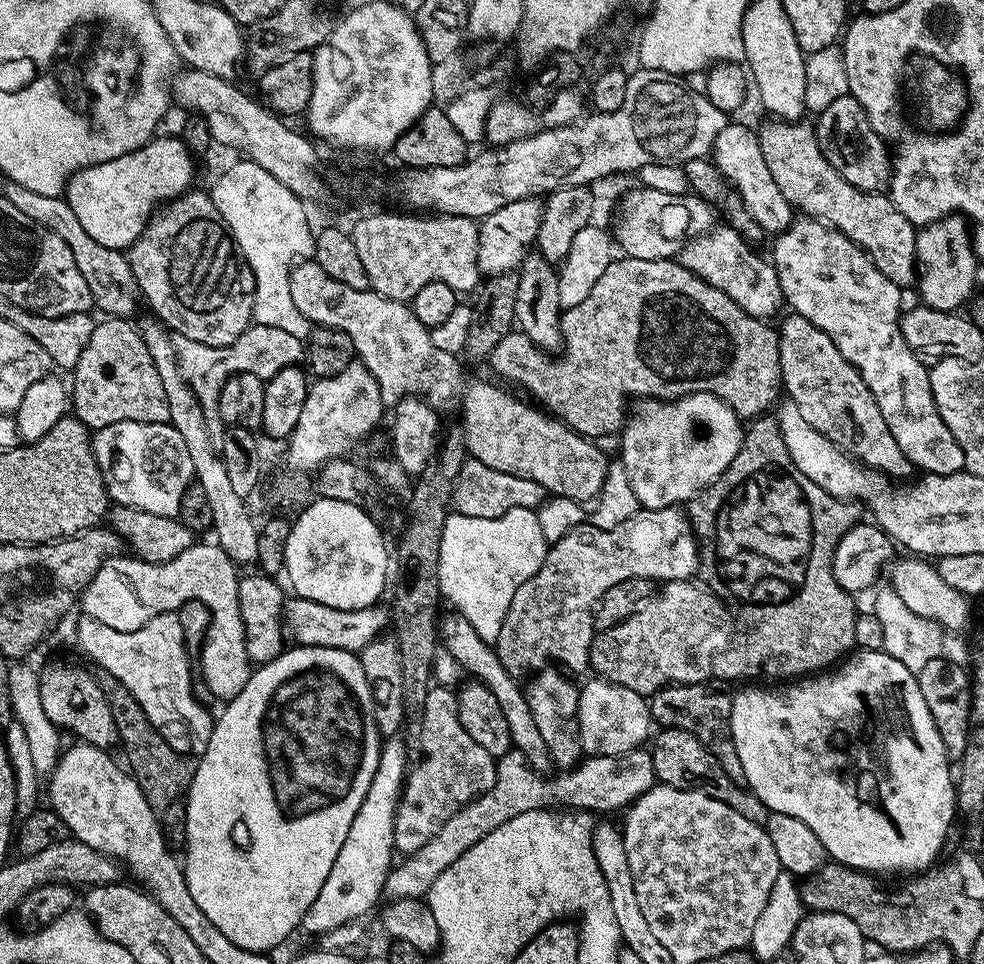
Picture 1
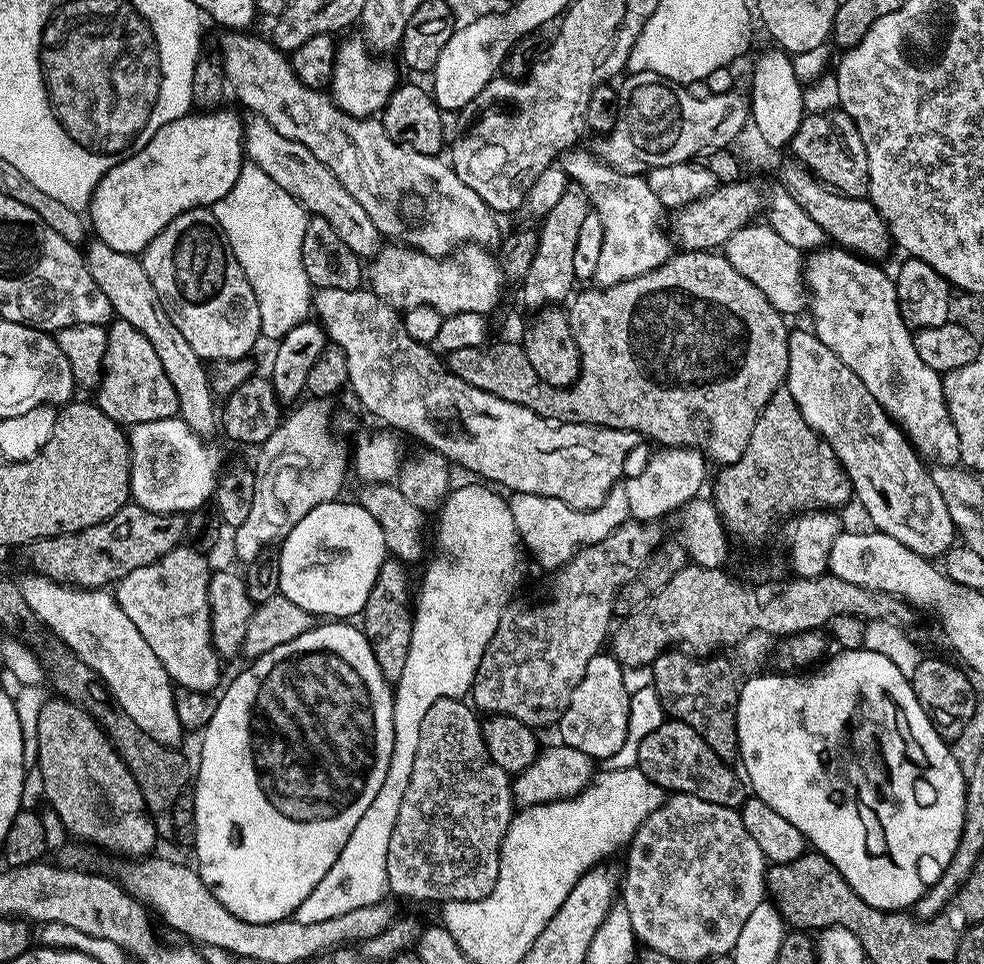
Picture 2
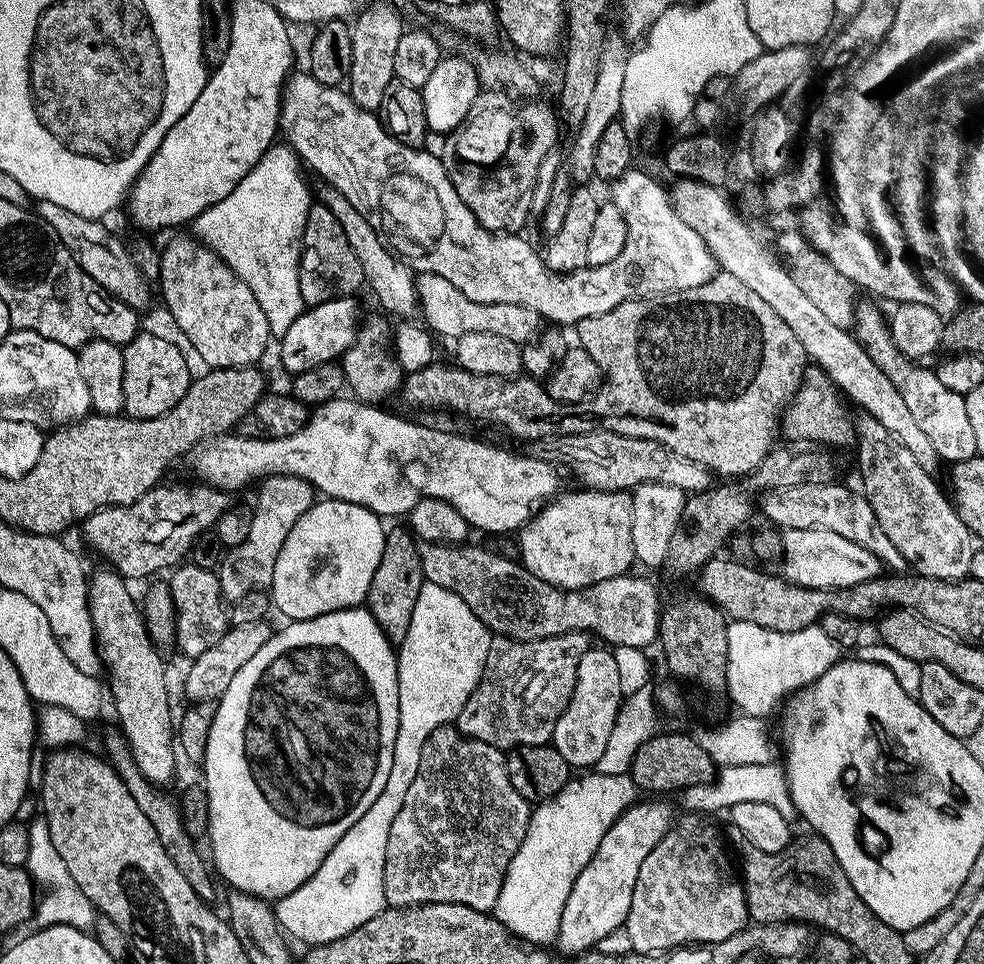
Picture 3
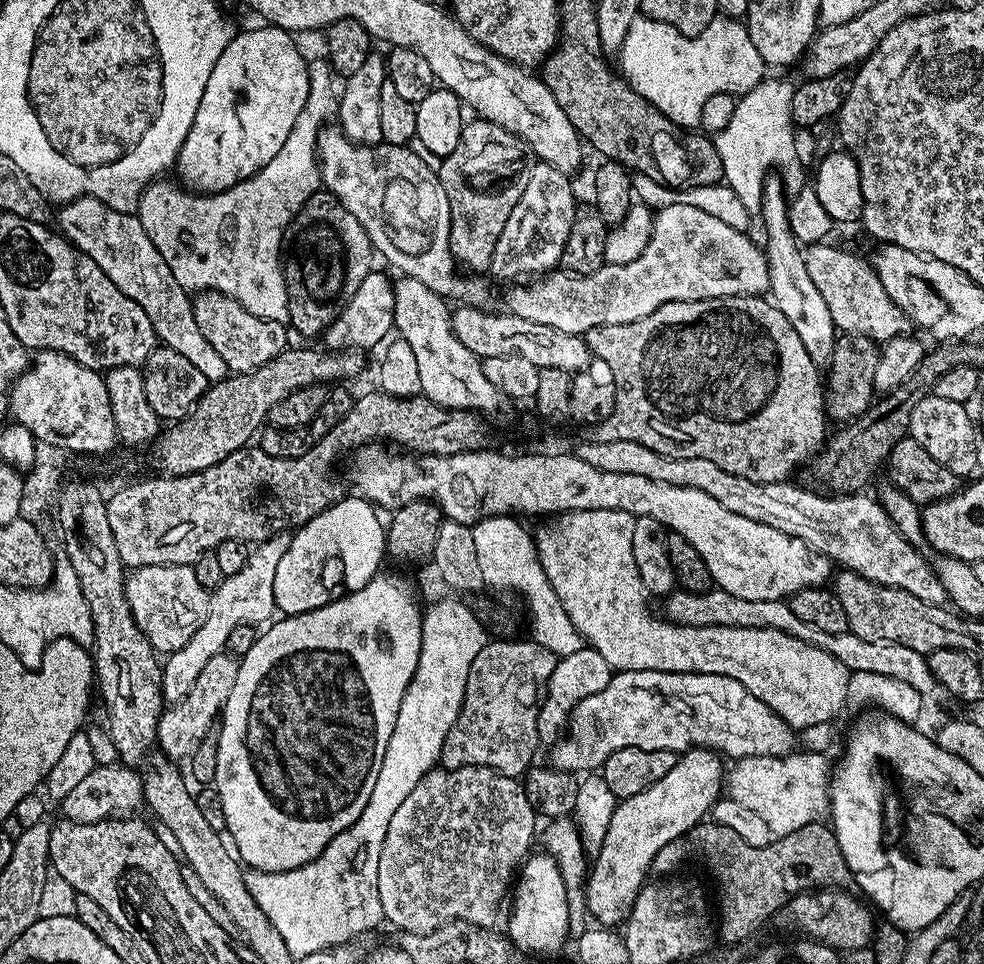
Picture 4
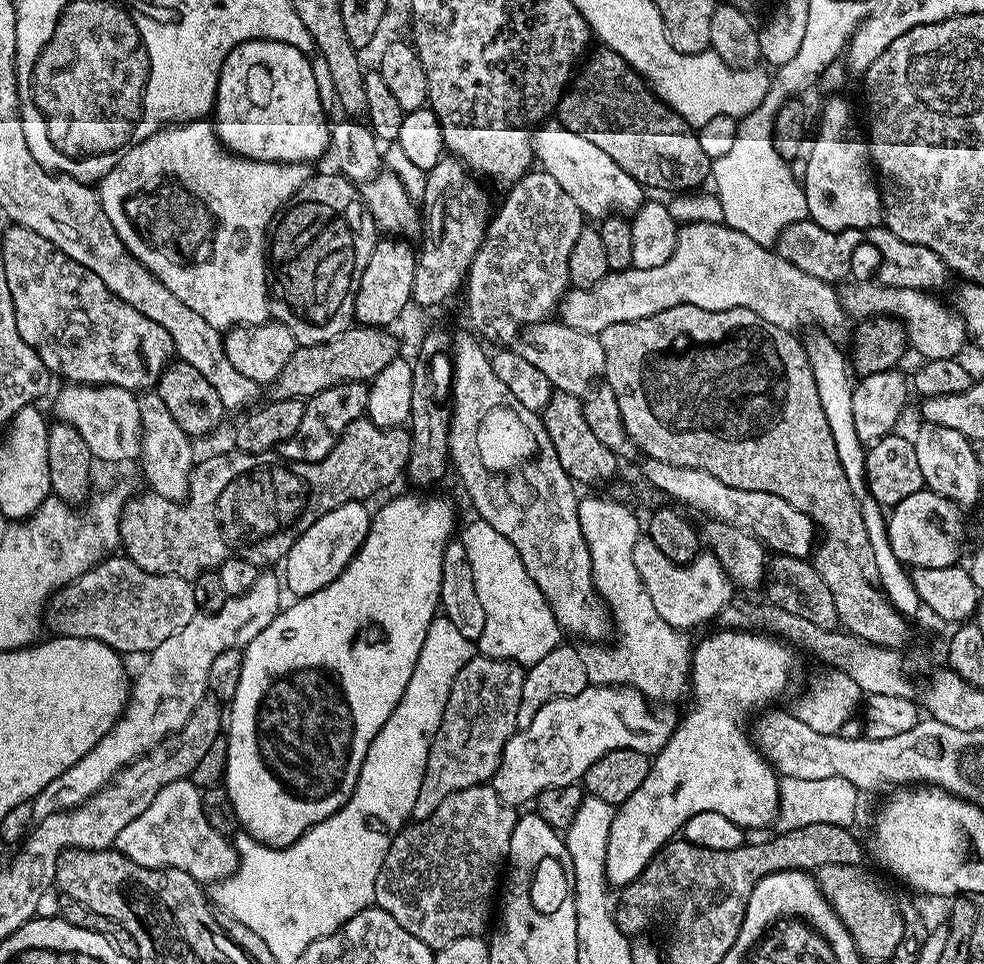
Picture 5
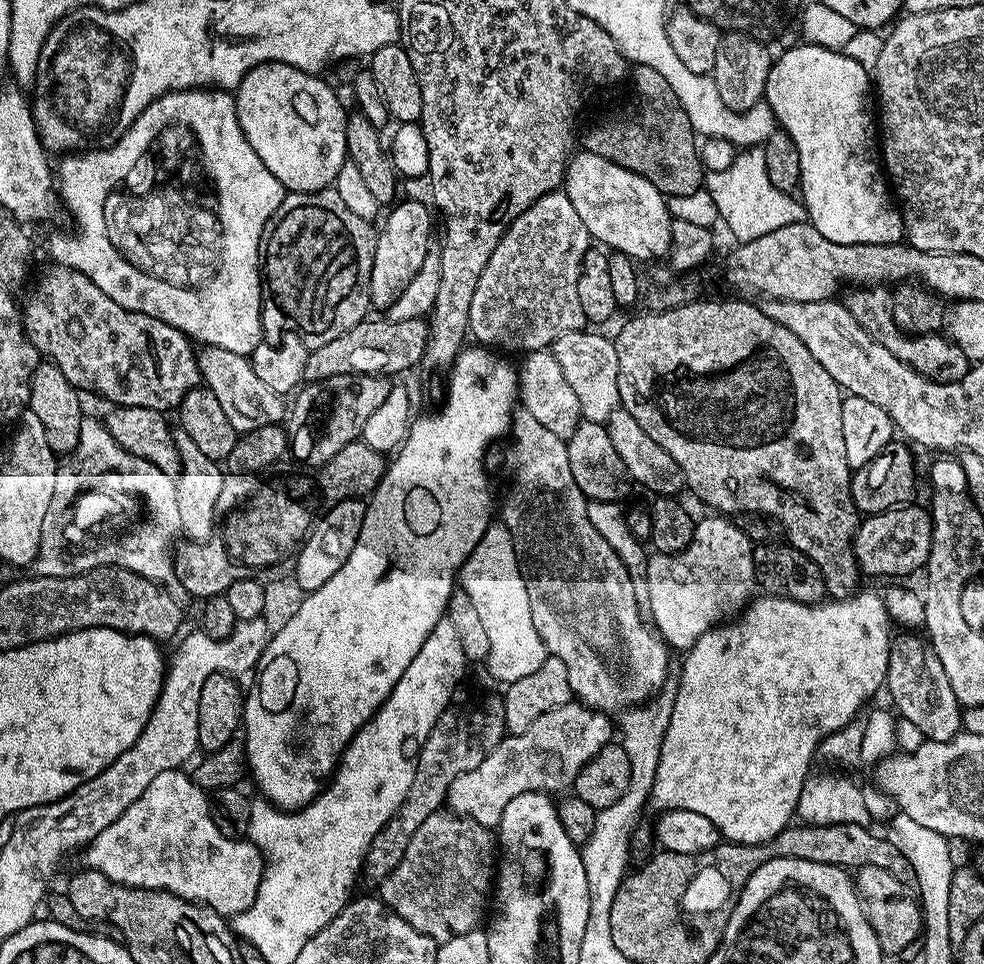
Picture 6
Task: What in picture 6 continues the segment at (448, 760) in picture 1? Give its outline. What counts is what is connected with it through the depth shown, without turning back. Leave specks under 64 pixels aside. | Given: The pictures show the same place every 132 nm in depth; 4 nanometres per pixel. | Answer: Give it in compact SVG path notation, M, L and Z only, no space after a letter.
M441 810L430 814L430 818L426 818L418 830L414 830L410 846L406 846L406 854L402 854L402 862L398 862L398 866L394 866L391 874L378 885L378 896L387 908L394 910L394 914L410 922L414 930L426 934L432 940L443 942L458 938L458 934L475 932L481 927L490 908L490 897L497 876L498 840L493 829L482 826L469 816L458 816L451 810Z

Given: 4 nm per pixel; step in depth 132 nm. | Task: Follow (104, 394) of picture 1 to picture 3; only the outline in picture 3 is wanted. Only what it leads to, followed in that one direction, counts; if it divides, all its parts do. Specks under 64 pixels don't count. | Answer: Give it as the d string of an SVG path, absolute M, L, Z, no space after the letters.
M147 330L137 334L129 344L123 345L122 394L127 415L136 420L158 418L182 402L186 390L192 385L194 372L188 369L185 349L181 348L174 341L164 336L155 336Z

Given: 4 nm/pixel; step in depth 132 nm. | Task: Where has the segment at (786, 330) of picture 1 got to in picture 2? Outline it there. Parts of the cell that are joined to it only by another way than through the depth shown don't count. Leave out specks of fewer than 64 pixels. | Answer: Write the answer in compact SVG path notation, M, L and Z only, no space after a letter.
M793 331L791 335L789 335L786 387L790 390L790 394L794 398L798 410L802 414L802 418L806 418L806 422L809 426L835 450L836 457L840 460L840 465L844 467L849 480L852 481L853 493L855 493L857 497L860 495L860 500L864 503L864 508L868 511L869 518L872 519L871 527L877 532L883 532L886 535L890 535L891 538L897 539L898 542L902 542L904 546L909 547L915 554L929 558L943 558L947 556L957 543L958 533L954 522L950 518L950 510L946 510L946 502L942 502L942 494L938 494L938 486L934 486L931 471L929 471L927 467L924 469L925 461L918 455L916 448L913 447L912 441L904 435L900 425L884 411L884 407L876 401L874 394L870 394L870 390L864 385L862 378L858 378L858 374L854 374L854 370L847 368L838 358L838 354L834 354L834 350L830 350L830 346L826 346L816 337L815 331Z

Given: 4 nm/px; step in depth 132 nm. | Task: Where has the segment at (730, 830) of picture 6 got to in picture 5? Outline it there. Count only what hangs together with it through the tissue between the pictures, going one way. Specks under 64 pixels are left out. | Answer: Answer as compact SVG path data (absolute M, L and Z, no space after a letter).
M716 630L713 636L706 637L701 644L697 643L695 647L693 647L692 670L690 673L690 696L692 692L692 705L689 706L688 713L686 713L685 716L681 715L679 717L676 728L672 731L672 737L666 742L666 746L663 750L651 757L652 765L650 766L650 774L646 774L642 786L638 786L638 790L634 790L634 794L630 794L630 798L626 798L626 802L622 802L616 808L614 822L610 826L610 842L606 842L606 878L613 889L619 890L626 887L630 882L634 882L634 878L638 878L638 874L642 874L642 870L646 870L650 858L654 858L654 854L660 851L665 844L669 843L669 841L683 829L686 821L690 818L694 818L694 814L702 814L706 810L714 810L718 814L726 814L726 818L730 818L730 822L734 822L739 828L745 830L764 828L768 823L771 825L773 821L775 821L777 812L780 810L780 780L778 779L778 773L776 769L764 759L764 755L758 751L756 745L753 744L749 729L746 725L749 723L753 713L757 710L767 709L769 705L771 705L768 704L771 700L778 699L779 696L787 690L788 679L792 676L791 651L793 652L793 649L789 647L785 641L771 634L765 634L760 630Z

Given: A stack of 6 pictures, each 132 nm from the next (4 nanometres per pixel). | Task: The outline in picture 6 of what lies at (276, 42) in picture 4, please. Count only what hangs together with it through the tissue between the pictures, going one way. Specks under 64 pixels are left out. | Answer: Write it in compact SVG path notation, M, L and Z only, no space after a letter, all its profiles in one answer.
M266 62L249 70L242 78L240 85L234 89L236 97L236 117L242 126L242 134L250 146L254 146L254 154L262 158L266 170L278 178L280 185L288 192L317 192L335 185L338 170L348 160L346 146L346 126L348 116L336 97L336 92L320 80L319 75L303 72L282 62Z

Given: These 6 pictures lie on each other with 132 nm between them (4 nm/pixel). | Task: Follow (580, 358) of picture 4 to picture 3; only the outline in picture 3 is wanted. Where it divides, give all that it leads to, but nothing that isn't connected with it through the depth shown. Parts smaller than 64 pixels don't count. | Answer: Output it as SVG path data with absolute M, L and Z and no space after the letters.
M421 272L416 276L416 298L422 316L424 312L423 323L437 337L439 335L455 338L462 334L498 334L498 338L506 338L510 342L523 346L537 335L536 327L542 324L540 315L526 306L470 302L470 298L466 298L466 294L462 294L462 290L456 289L451 282L446 282L446 278L429 272Z

